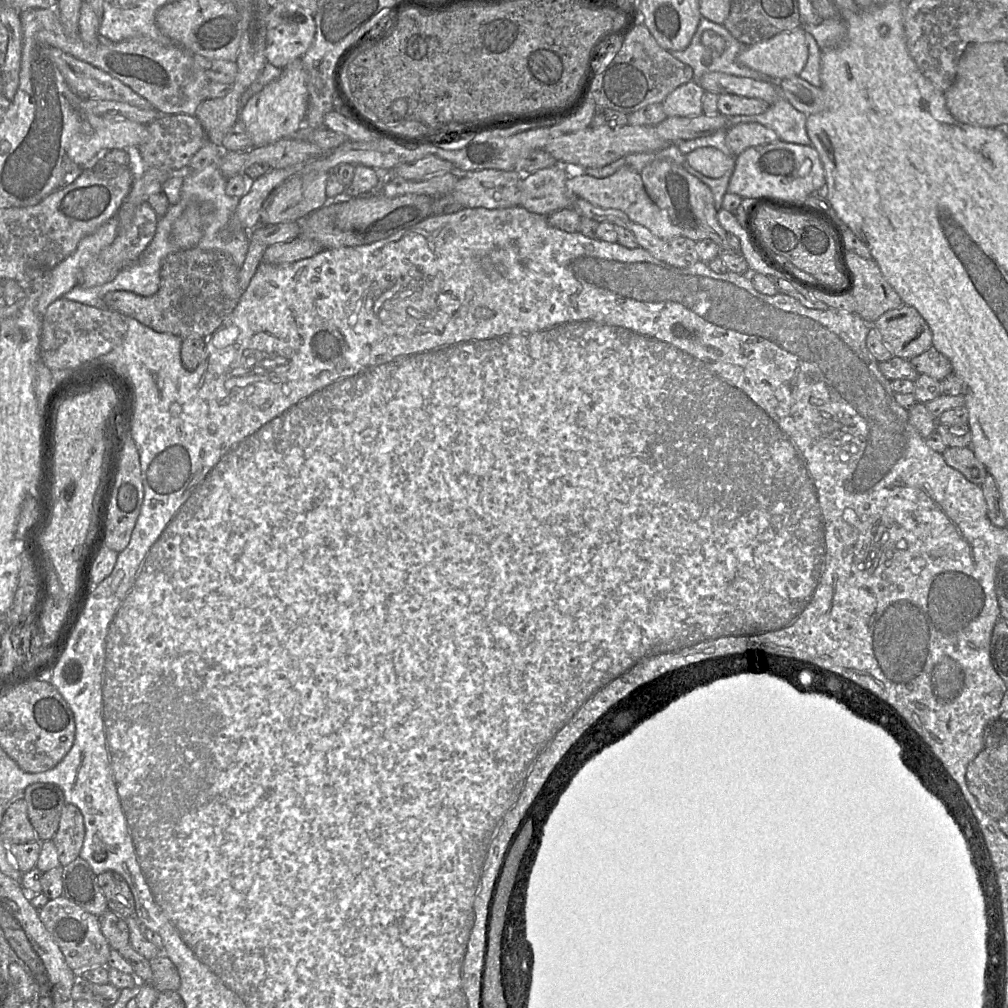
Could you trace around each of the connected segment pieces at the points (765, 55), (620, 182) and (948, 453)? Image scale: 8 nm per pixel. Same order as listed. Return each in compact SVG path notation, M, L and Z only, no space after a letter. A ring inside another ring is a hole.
M798 27L746 46L739 53L738 62L776 82L799 76L809 55L805 34L806 31Z
M621 167L614 174L606 178L595 178L590 175L569 171L566 185L575 198L584 199L600 208L620 210L630 221L647 228L653 235L659 238L682 236L681 229L674 225L668 215L650 199L644 189L640 174L631 168Z
M947 447L941 454L950 467L959 471L968 481L981 486L988 471L969 447Z

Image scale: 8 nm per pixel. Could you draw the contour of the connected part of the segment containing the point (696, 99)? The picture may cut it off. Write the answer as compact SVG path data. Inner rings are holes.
M693 80L677 87L662 101L666 116L696 117L702 115L704 92L705 90Z

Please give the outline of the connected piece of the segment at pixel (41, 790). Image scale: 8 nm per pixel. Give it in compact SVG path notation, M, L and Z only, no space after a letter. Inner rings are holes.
M34 783L25 788L24 800L38 841L52 840L66 805L62 790L51 783Z

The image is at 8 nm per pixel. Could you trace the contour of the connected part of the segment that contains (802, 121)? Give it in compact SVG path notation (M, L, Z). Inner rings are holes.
M784 97L771 104L765 113L757 115L731 116L727 128L738 123L759 123L774 131L779 140L812 146L806 131L807 115L795 109Z

